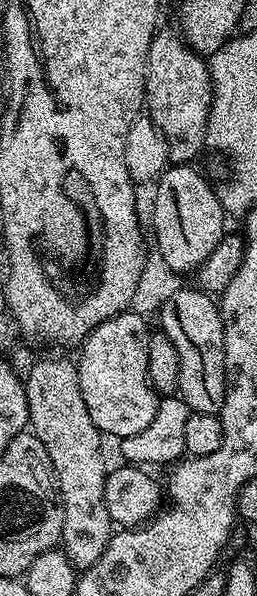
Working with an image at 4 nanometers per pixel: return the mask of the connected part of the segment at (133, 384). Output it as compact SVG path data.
M121 312L98 325L90 335L83 338L81 348L78 350L80 351L79 357L77 356L77 364L81 383L81 399L85 399L85 407L89 407L89 419L93 419L99 432L108 438L122 439L127 436L135 436L138 432L143 431L149 423L152 423L160 402L155 386L151 383L151 376L147 373L149 339L153 329L152 326L147 326L147 321L141 314L131 312Z

